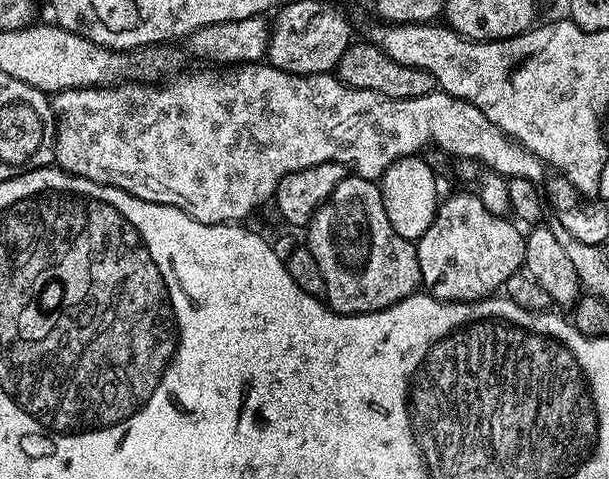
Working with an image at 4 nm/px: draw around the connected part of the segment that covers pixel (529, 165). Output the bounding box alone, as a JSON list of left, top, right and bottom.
[52,64,547,226]

